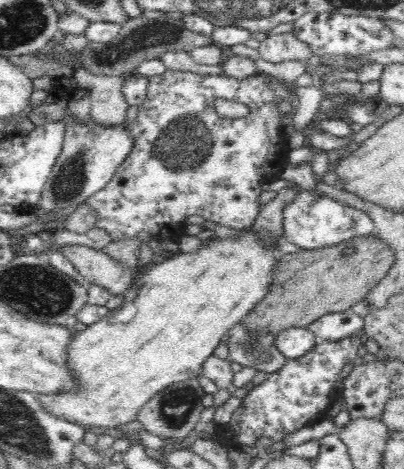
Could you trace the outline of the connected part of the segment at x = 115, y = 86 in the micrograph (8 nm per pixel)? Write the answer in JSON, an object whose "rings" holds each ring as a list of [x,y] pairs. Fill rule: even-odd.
{"rings":[[[76,68],[73,78],[78,88],[89,90],[92,121],[104,127],[124,125],[129,104],[122,90],[128,76],[93,75],[83,68]]]}

